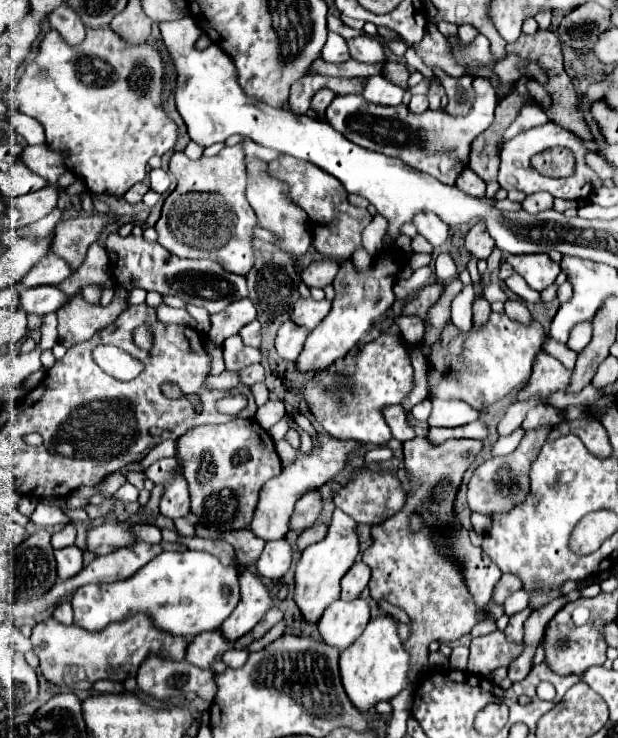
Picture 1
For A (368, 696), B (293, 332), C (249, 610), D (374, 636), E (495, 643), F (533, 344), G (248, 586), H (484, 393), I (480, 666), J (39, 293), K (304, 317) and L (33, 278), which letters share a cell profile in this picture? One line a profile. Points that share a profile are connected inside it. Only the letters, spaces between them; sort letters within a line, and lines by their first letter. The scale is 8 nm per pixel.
A D
B
C G
E I
F H
J
K
L

